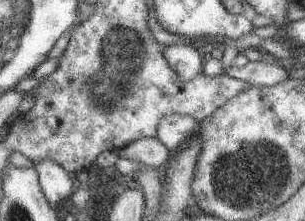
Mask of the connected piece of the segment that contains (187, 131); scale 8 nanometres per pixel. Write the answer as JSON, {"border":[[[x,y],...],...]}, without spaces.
{"border":[[[167,115],[159,125],[155,139],[159,139],[173,155],[185,149],[199,135],[199,121],[191,115]]]}

